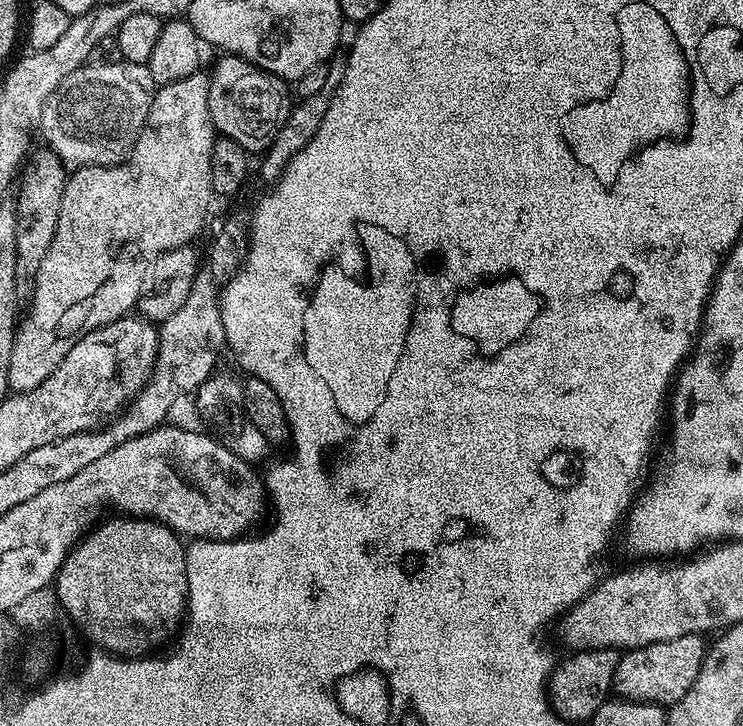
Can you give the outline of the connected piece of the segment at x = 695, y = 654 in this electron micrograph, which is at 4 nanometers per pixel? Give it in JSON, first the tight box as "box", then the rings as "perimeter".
{"box":[612,635,706,706],"perimeter":[[[703,635],[683,636],[666,642],[654,642],[650,646],[627,649],[612,675],[612,692],[619,699],[631,700],[633,704],[671,706],[678,703],[698,678],[698,670],[706,651],[704,640]]]}

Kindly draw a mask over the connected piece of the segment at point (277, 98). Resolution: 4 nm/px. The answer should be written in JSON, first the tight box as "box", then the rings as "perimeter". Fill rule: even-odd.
{"box":[208,54,290,154],"perimeter":[[[224,54],[208,76],[208,105],[212,127],[221,136],[228,136],[249,154],[263,153],[288,120],[290,88],[278,76],[264,72],[241,56]]]}

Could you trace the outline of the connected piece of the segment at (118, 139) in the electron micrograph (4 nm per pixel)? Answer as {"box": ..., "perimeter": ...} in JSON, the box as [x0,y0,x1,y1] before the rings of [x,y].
{"box":[38,58,158,169],"perimeter":[[[116,58],[113,64],[85,63],[84,67],[74,70],[50,94],[46,106],[42,110],[42,118],[38,129],[39,135],[44,135],[43,143],[58,154],[65,165],[73,169],[102,166],[109,168],[122,164],[134,150],[141,130],[148,123],[150,106],[156,97],[158,85],[150,74],[147,64],[129,64],[123,59]]]}

